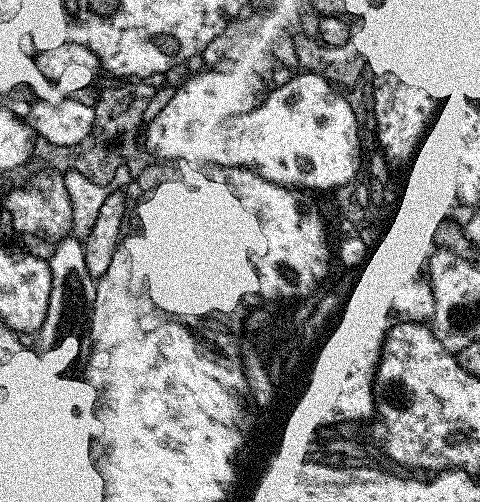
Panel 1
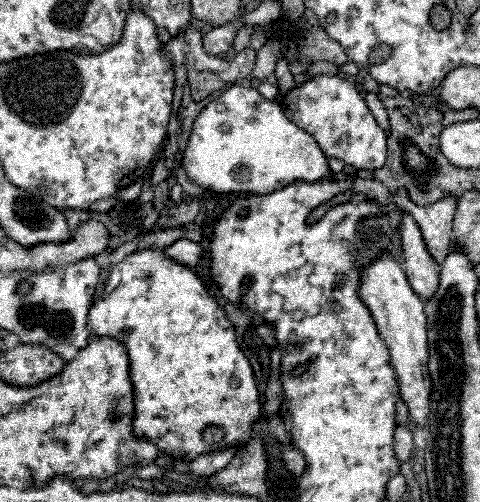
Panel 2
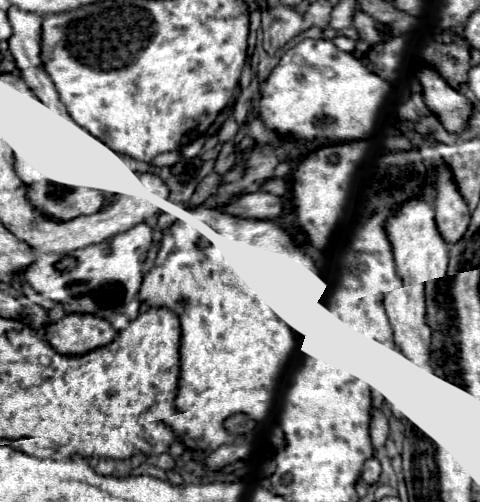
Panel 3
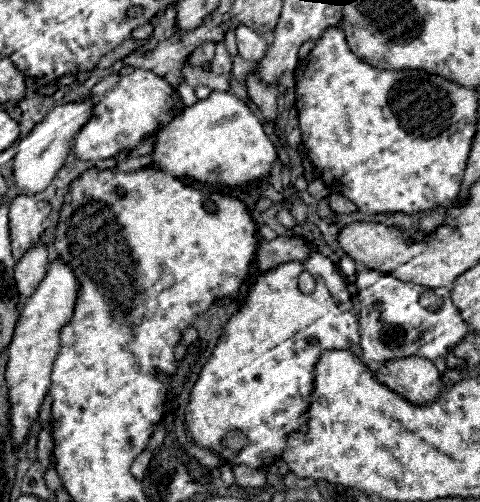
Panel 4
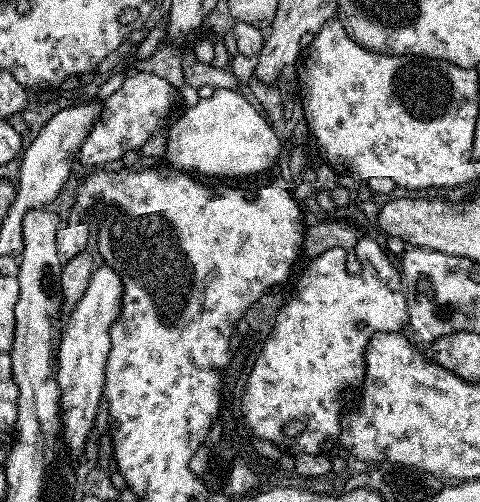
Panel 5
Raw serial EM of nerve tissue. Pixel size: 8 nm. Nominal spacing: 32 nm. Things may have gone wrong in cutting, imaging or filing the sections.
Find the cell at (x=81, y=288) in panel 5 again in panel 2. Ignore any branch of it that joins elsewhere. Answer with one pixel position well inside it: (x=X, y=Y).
(x=421, y=273)

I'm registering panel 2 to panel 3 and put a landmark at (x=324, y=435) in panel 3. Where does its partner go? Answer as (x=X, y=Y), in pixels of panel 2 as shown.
(x=347, y=462)

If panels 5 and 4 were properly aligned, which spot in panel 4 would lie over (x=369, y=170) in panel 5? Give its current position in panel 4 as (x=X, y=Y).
(x=361, y=183)

